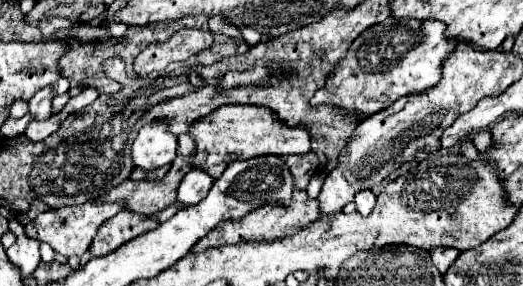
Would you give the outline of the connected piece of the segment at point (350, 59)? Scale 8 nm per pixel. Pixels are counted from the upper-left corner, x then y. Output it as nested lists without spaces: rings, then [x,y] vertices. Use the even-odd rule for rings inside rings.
[[[390,16],[390,20],[366,28],[352,42],[346,56],[328,74],[326,84],[312,96],[310,104],[312,106],[318,106],[318,104],[340,106],[340,108],[346,108],[346,110],[360,114],[360,118],[372,116],[374,112],[380,112],[386,106],[390,106],[400,96],[416,94],[416,92],[422,92],[426,88],[432,88],[434,84],[438,84],[438,80],[442,78],[442,60],[446,60],[446,56],[450,56],[450,52],[454,52],[456,44],[458,44],[458,40],[446,38],[446,26],[442,22],[436,22],[436,20],[398,20],[398,18]]]

